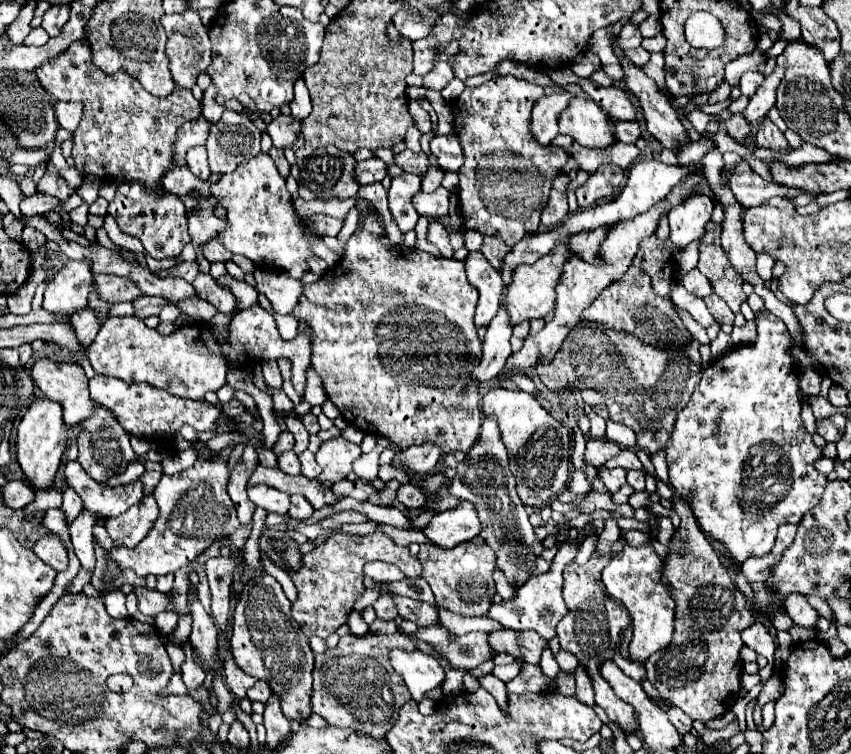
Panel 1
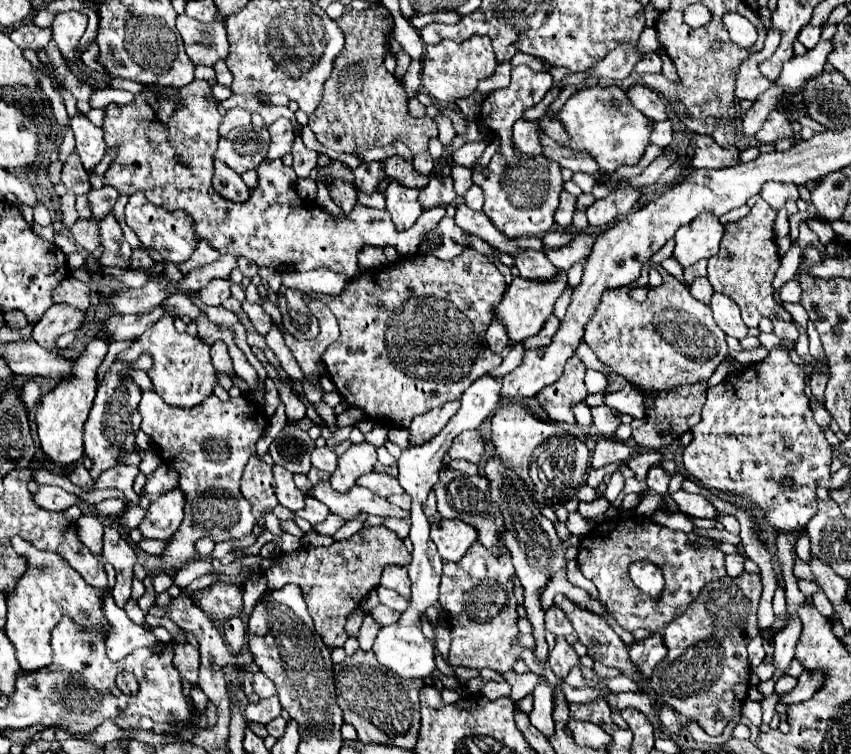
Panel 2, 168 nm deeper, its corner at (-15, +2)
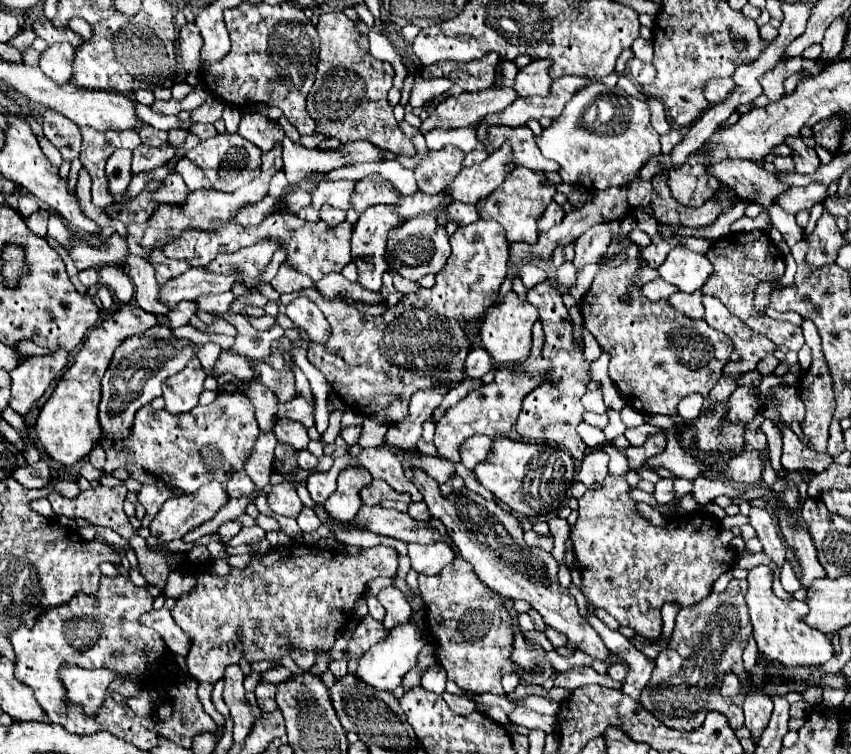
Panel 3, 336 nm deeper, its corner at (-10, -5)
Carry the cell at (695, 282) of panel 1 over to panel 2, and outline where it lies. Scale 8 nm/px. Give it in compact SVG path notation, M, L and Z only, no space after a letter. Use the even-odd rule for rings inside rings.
M696 278L696 280L690 284L690 294L692 294L696 300L708 304L710 298L712 298L712 294L714 294L714 290L712 290L708 278Z

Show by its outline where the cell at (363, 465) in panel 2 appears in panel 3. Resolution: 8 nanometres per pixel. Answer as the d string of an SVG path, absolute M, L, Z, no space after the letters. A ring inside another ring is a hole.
M345 467L337 479L337 491L325 501L327 513L337 521L351 521L361 505L359 491L371 483L371 479L365 467Z

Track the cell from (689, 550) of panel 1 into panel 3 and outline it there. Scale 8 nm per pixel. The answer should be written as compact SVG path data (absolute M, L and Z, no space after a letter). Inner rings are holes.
M729 583L729 587L723 593L711 593L707 599L703 599L703 603L697 603L697 605L691 605L691 607L685 607L679 611L669 645L657 655L655 671L641 695L643 707L647 711L651 711L663 725L667 725L671 729L679 729L679 731L693 731L703 725L703 719L709 711L723 713L733 729L739 729L745 725L741 705L743 705L745 695L749 693L749 687L747 687L749 679L743 669L741 653L747 647L747 639L753 633L751 623L749 623L749 607L745 603L745 593L747 593L747 583ZM727 673L735 673L743 683L739 695L735 695L735 697L723 697L719 691L721 679Z

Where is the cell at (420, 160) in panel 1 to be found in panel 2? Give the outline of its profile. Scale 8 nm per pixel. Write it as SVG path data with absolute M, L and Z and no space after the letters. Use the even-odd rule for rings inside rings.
M400 156L384 158L382 168L384 168L384 180L394 180L408 188L424 188L424 184L428 184L428 176L418 176L412 164Z

